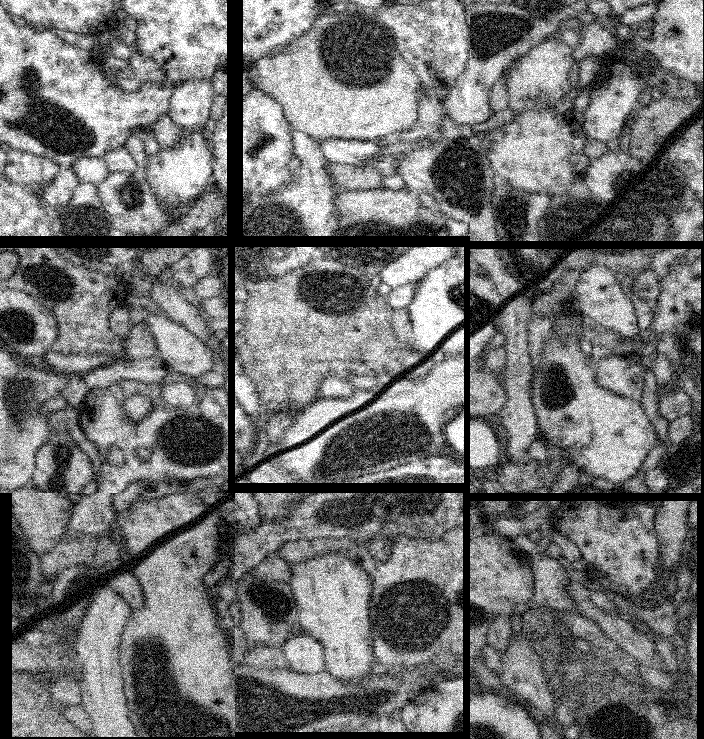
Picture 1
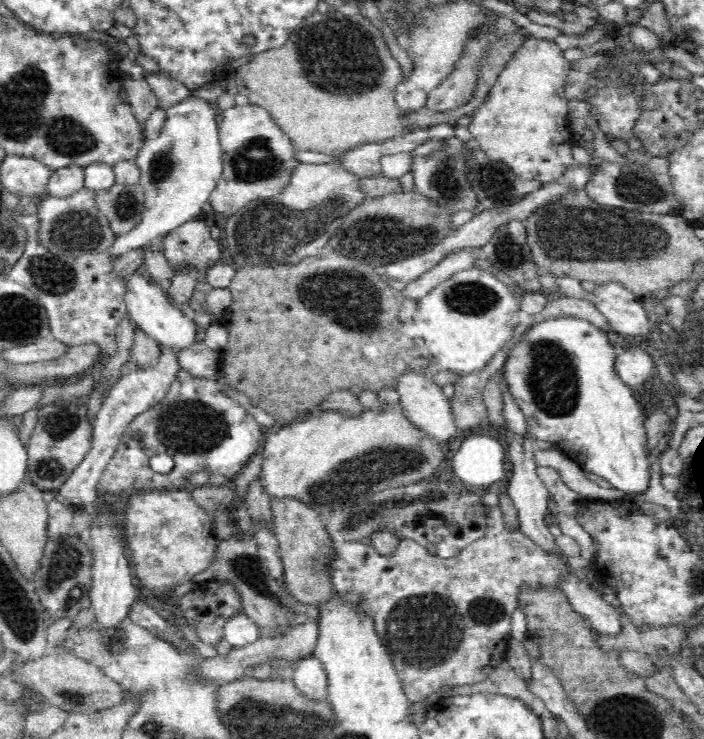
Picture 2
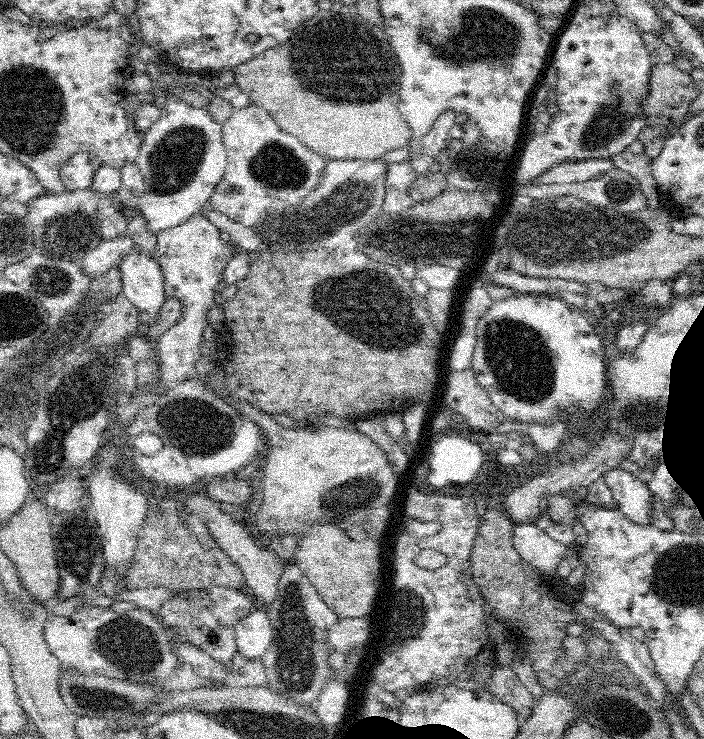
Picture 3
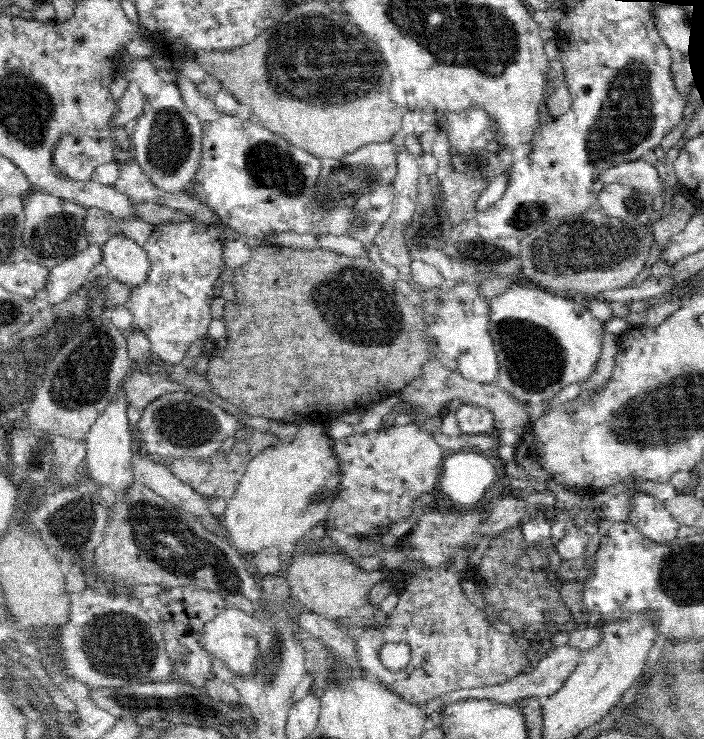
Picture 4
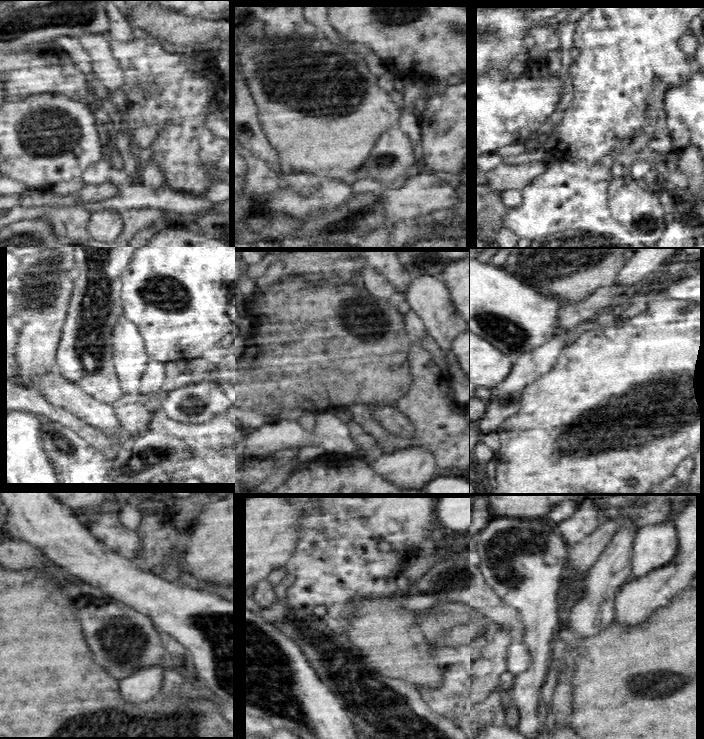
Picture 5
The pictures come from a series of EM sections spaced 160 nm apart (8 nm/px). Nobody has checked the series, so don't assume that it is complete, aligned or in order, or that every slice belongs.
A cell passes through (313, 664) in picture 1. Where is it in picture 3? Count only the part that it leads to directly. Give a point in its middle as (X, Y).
(332, 707)

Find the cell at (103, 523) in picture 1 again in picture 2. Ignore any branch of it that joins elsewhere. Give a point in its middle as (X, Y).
(136, 393)

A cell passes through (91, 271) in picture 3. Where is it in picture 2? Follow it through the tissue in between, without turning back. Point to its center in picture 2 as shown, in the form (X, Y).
(180, 169)

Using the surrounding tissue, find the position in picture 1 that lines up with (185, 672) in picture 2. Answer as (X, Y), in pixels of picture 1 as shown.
(189, 660)

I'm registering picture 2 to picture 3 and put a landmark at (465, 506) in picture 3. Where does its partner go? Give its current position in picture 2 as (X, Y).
(484, 511)

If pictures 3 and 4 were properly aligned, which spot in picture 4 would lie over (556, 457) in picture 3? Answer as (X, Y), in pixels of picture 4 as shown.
(571, 461)

